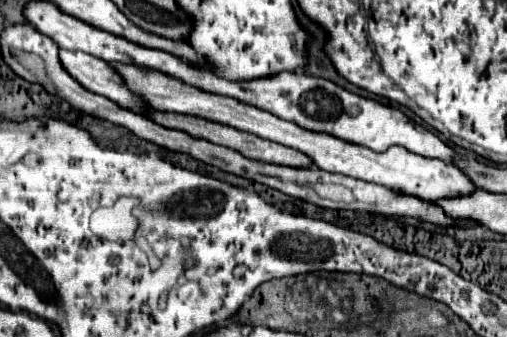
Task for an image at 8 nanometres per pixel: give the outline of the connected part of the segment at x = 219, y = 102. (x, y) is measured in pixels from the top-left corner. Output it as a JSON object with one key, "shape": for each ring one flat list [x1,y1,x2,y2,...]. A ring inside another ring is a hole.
{"shape":[[115,61,109,63,109,67,123,79,125,87,133,95,139,95,151,107,157,107,157,109,163,109,163,111,181,111,181,113,187,113,187,115,197,115,197,117,211,119,211,121,235,127,239,131,247,131,247,133,259,135,263,139,287,145,291,149,297,149,297,151,305,153,313,161,313,165,323,169,323,171,343,173,343,175,349,175,349,177,355,177,355,179,361,179,361,181,385,185,385,187,395,189,395,191,419,195,421,199,429,199,429,201,441,199,443,195,463,195,461,191,475,191,475,185,467,179,467,175,463,175,463,171,459,171,455,165,445,163,441,159,423,157,423,155,411,153,411,151,407,151,405,147,399,147,399,145,389,147,383,153,369,151,367,147,347,143,339,137,303,129,303,127,299,127,291,121,279,119,273,113,263,111,255,105,243,103,235,97,215,95,215,93,203,91,199,87,193,87,193,85,189,85,189,83,185,83,185,81,173,77,173,75,167,75,163,71,157,71,157,69,149,69,149,67,141,67,141,65,125,65,125,63,115,63]]}

